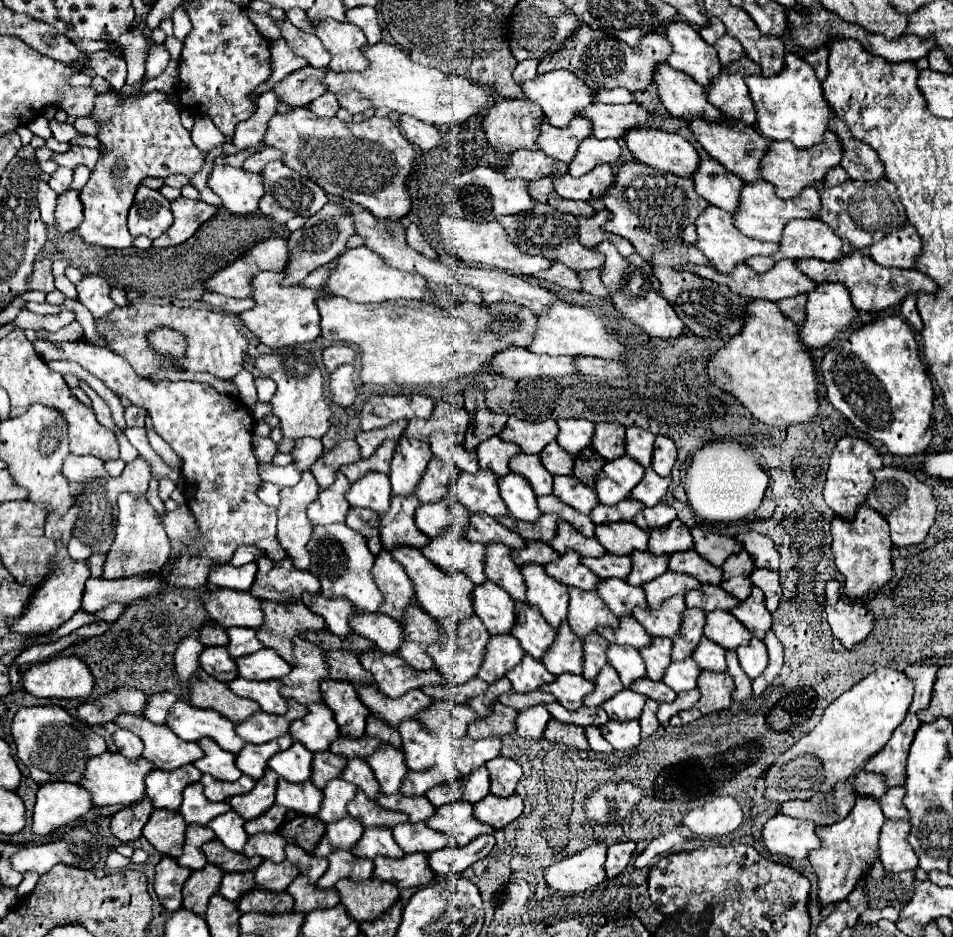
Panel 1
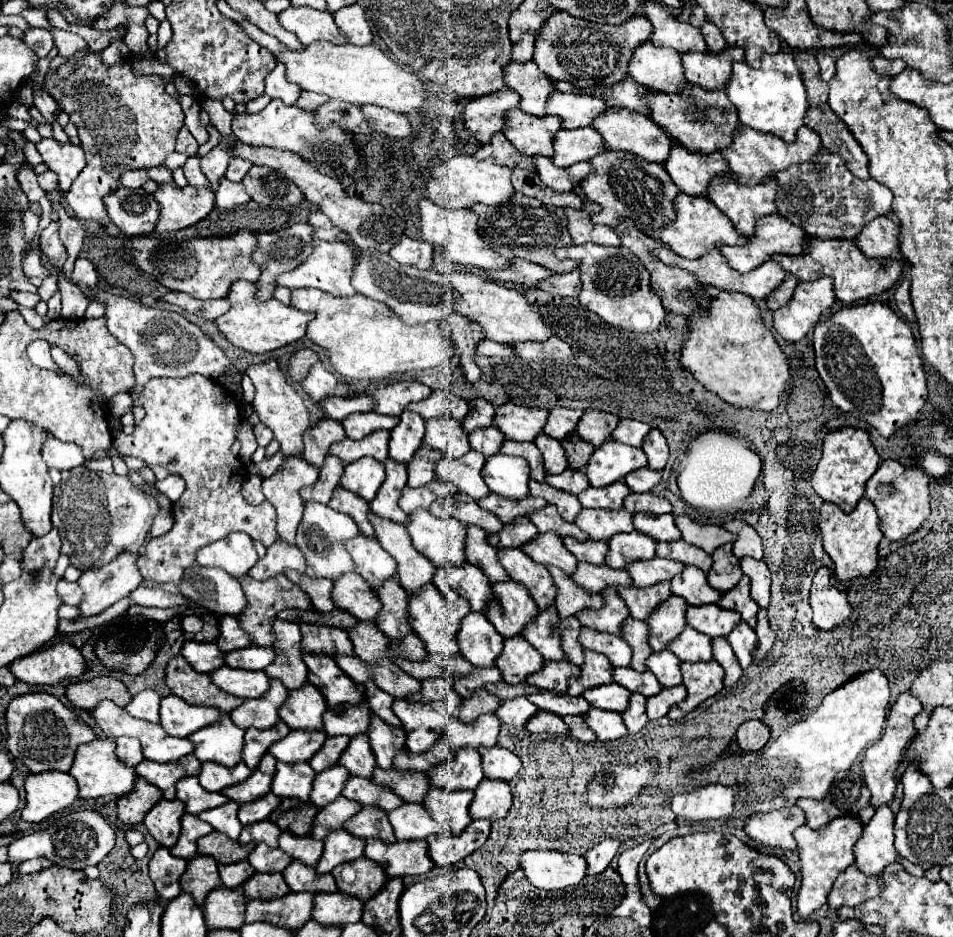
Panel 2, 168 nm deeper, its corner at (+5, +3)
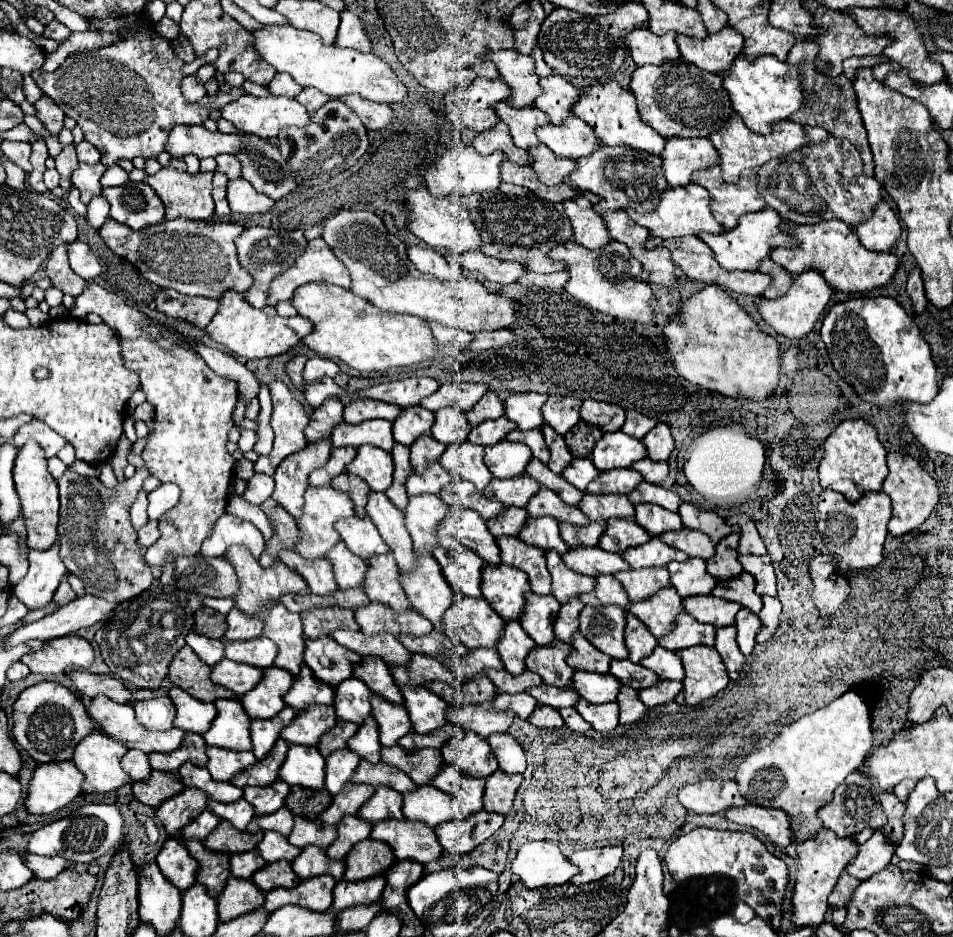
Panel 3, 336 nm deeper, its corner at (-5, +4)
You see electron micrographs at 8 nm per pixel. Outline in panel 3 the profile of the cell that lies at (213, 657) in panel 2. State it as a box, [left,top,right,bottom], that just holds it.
[185,630,225,666]

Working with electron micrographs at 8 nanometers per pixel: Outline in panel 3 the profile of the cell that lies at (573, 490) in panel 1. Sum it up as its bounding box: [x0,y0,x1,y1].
[561,458,599,490]

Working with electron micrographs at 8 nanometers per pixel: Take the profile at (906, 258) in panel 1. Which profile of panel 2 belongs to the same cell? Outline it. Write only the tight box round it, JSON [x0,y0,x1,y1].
[855,217,901,259]

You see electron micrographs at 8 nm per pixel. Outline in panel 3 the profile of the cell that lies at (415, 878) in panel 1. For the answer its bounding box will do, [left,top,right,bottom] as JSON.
[371,820,443,864]

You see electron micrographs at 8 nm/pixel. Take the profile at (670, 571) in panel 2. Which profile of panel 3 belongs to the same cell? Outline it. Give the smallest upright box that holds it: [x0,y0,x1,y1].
[621,538,689,568]

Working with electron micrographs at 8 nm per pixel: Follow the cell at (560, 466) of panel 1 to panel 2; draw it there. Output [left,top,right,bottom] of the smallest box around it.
[535,433,567,475]

